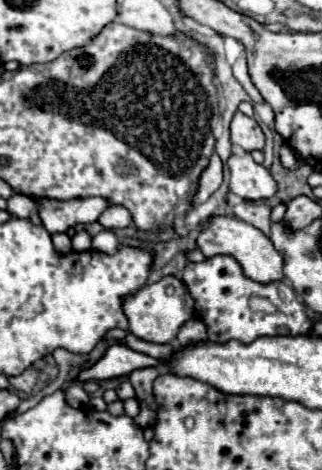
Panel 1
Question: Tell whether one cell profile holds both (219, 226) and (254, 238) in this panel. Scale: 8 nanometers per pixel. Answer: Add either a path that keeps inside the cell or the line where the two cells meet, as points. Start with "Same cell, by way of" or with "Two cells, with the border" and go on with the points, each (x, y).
Same cell, by way of (244, 230)

